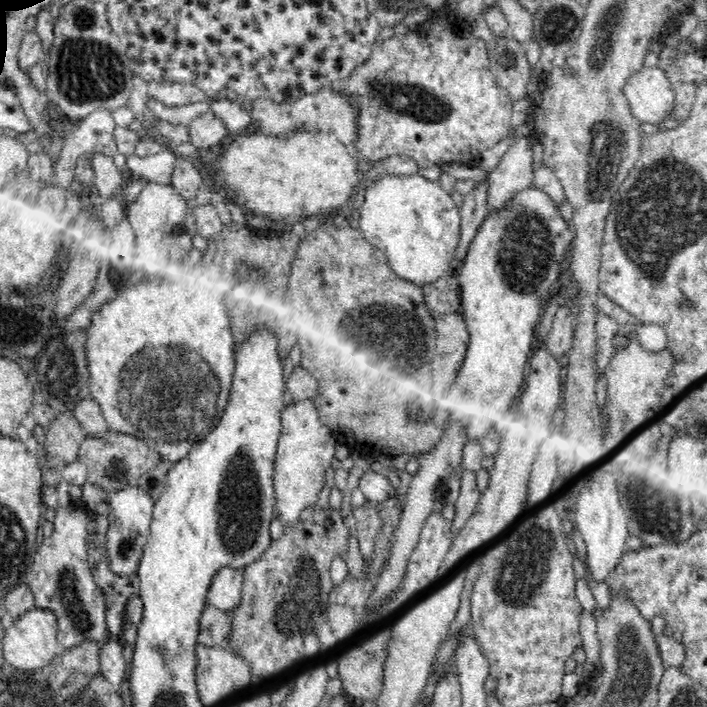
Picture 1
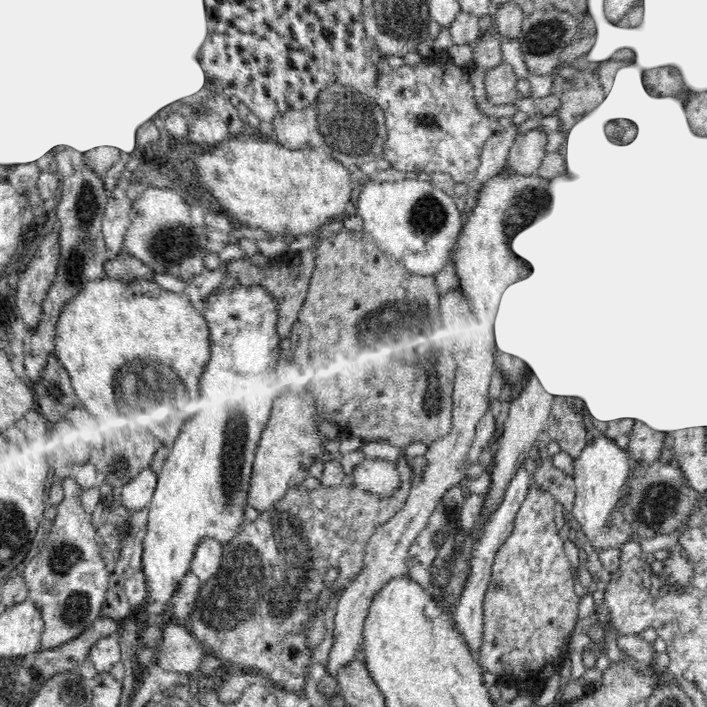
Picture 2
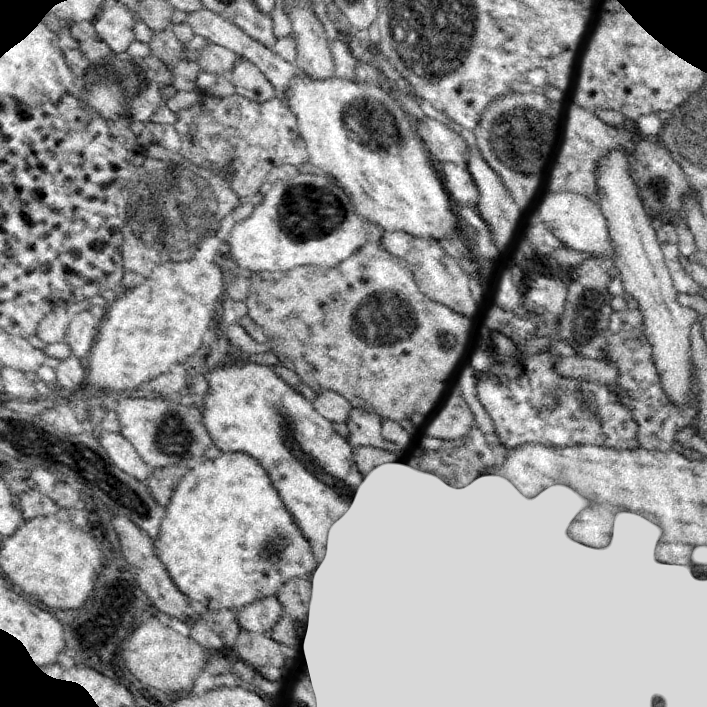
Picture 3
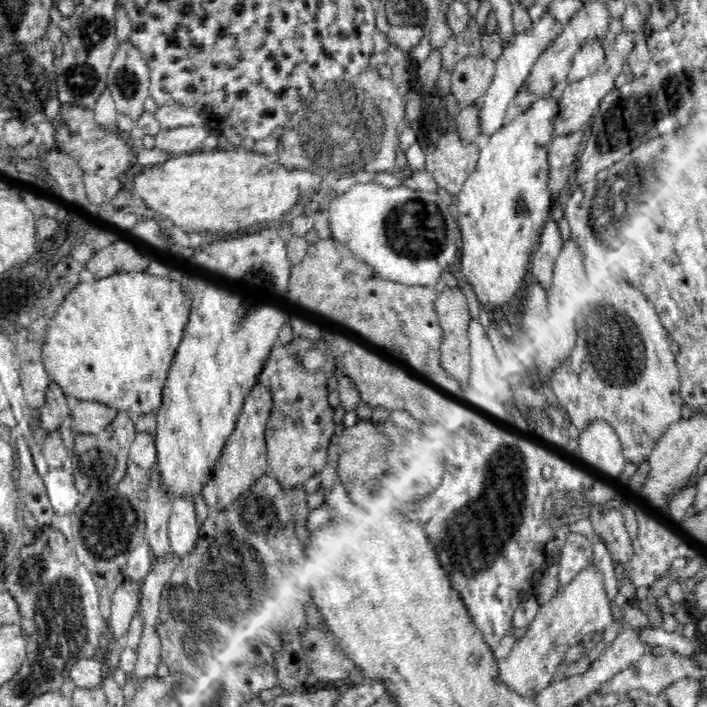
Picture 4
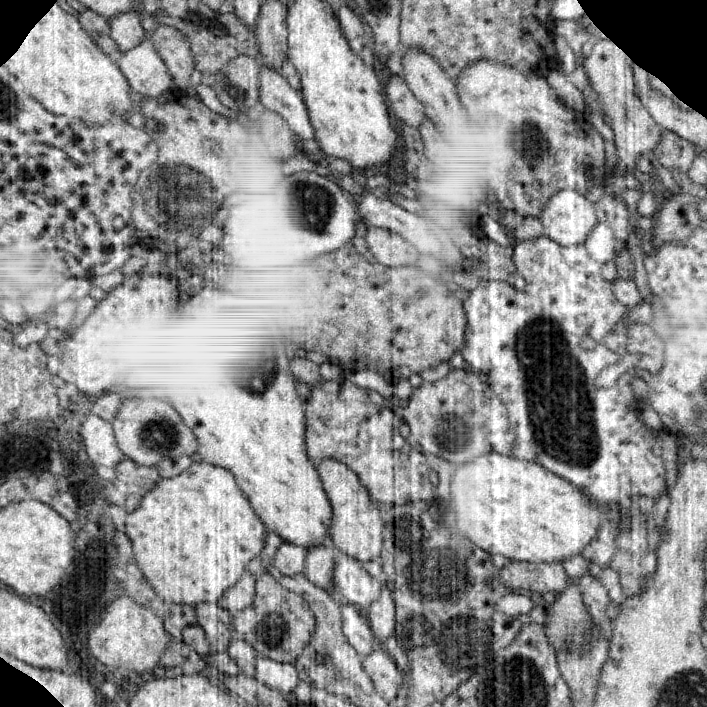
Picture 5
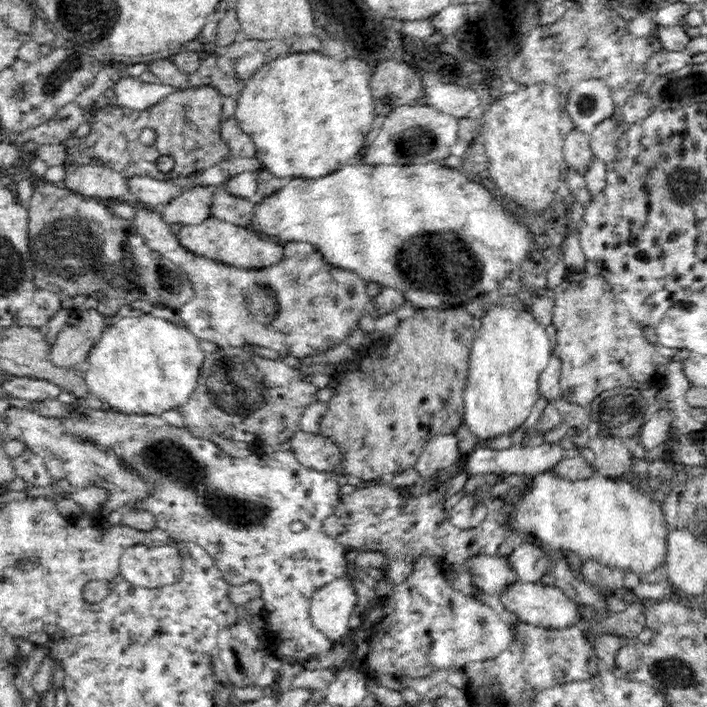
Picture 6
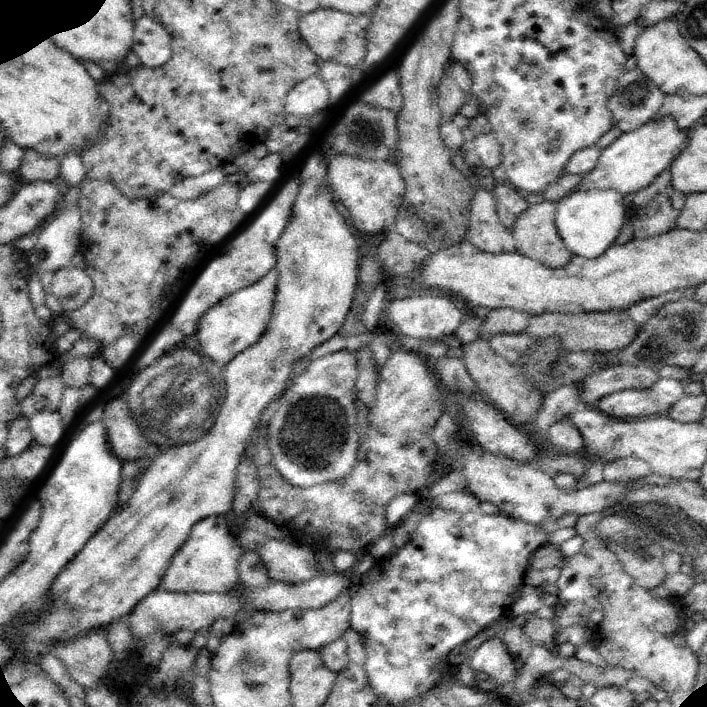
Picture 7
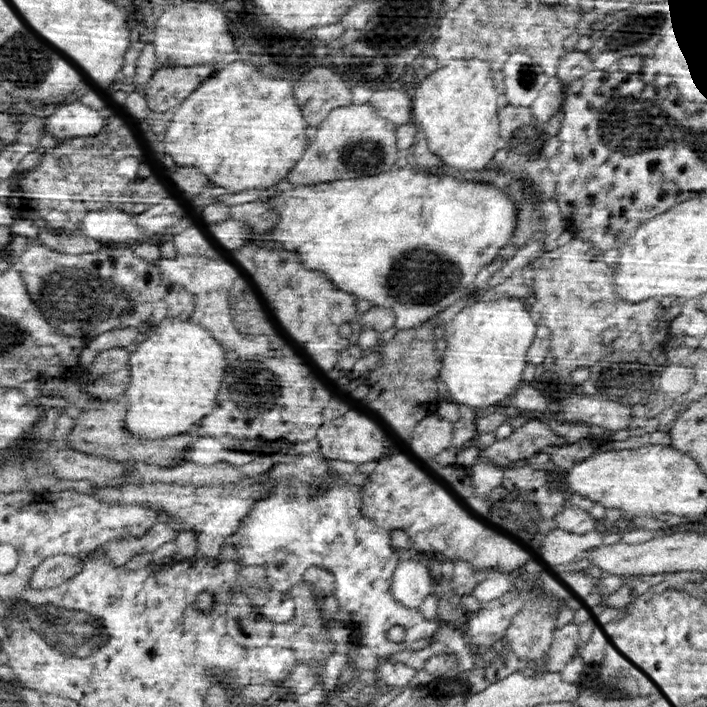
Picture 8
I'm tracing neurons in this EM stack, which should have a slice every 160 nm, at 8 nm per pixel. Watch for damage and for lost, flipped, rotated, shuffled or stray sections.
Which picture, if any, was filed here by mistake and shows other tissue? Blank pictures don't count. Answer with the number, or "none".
7

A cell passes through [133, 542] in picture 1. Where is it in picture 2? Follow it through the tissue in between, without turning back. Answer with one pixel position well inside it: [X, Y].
[139, 494]

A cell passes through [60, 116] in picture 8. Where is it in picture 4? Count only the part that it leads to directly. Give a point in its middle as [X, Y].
[62, 487]

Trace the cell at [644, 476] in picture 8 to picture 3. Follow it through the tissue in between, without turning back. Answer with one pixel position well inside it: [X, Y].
[359, 134]

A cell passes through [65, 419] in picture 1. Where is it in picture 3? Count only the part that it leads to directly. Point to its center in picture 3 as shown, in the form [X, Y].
[255, 649]

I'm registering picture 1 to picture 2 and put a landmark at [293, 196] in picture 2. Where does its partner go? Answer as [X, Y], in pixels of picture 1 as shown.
[277, 183]

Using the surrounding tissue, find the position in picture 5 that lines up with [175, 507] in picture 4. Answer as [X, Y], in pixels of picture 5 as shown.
[353, 582]

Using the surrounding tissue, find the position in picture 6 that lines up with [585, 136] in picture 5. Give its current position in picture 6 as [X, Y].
[364, 674]

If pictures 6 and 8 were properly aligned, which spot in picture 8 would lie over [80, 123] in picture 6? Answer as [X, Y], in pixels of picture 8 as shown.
[48, 171]

